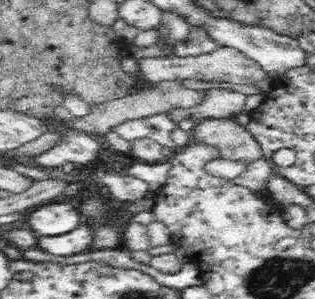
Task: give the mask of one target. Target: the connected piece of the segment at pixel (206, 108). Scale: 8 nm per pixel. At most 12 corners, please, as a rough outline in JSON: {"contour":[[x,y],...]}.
{"contour":[[209,89],[194,108],[170,111],[173,121],[231,117],[246,95]]}

